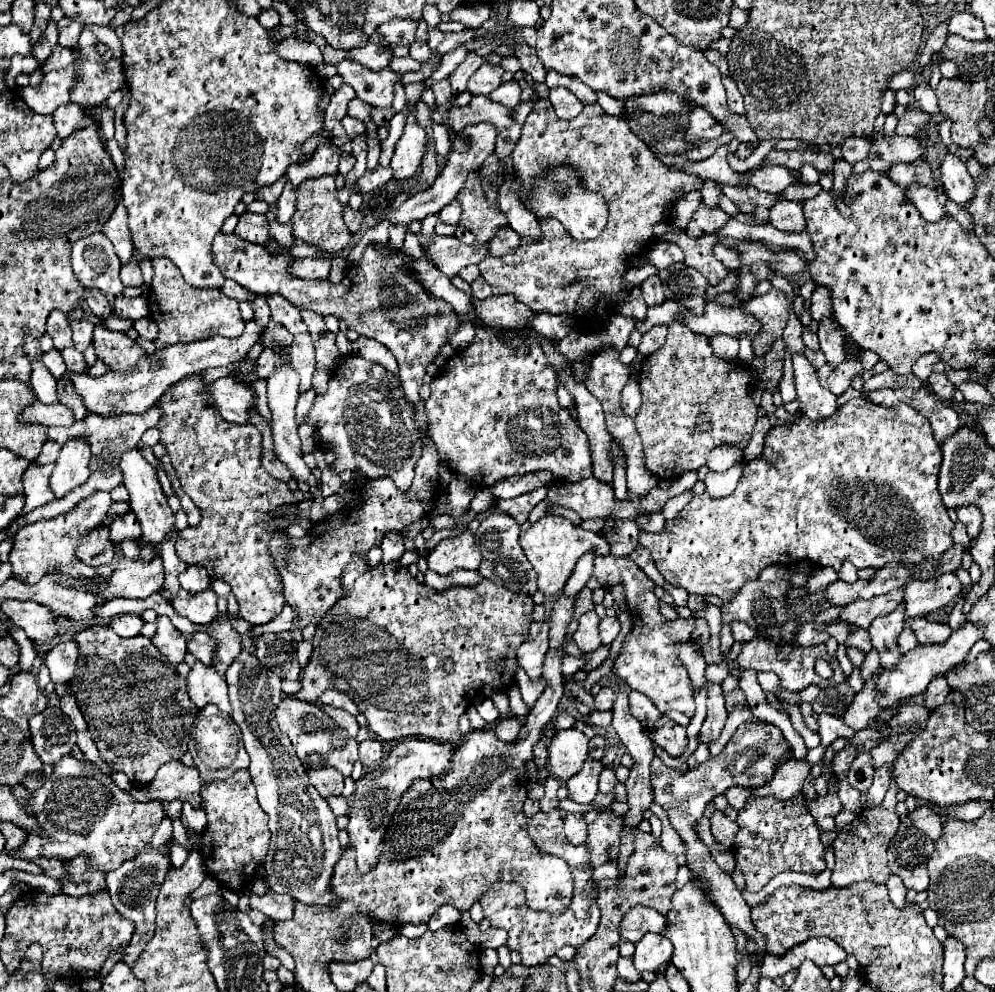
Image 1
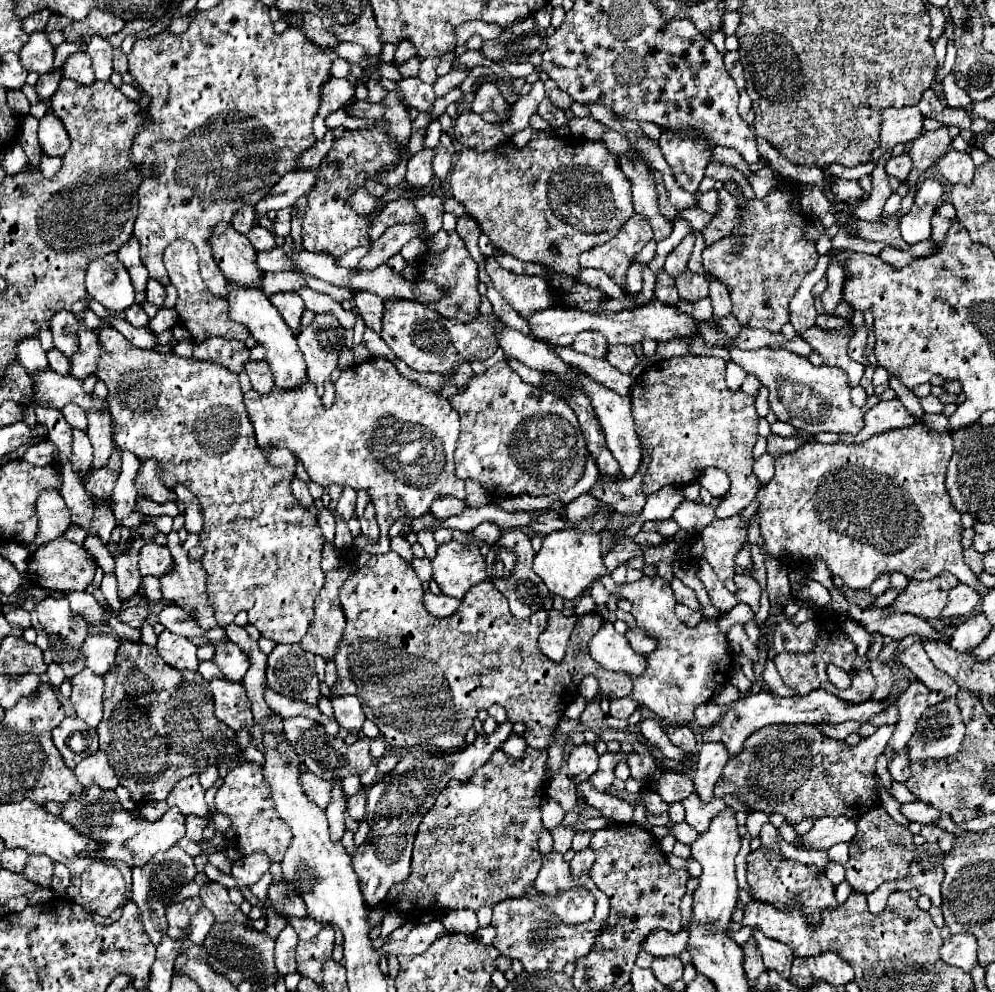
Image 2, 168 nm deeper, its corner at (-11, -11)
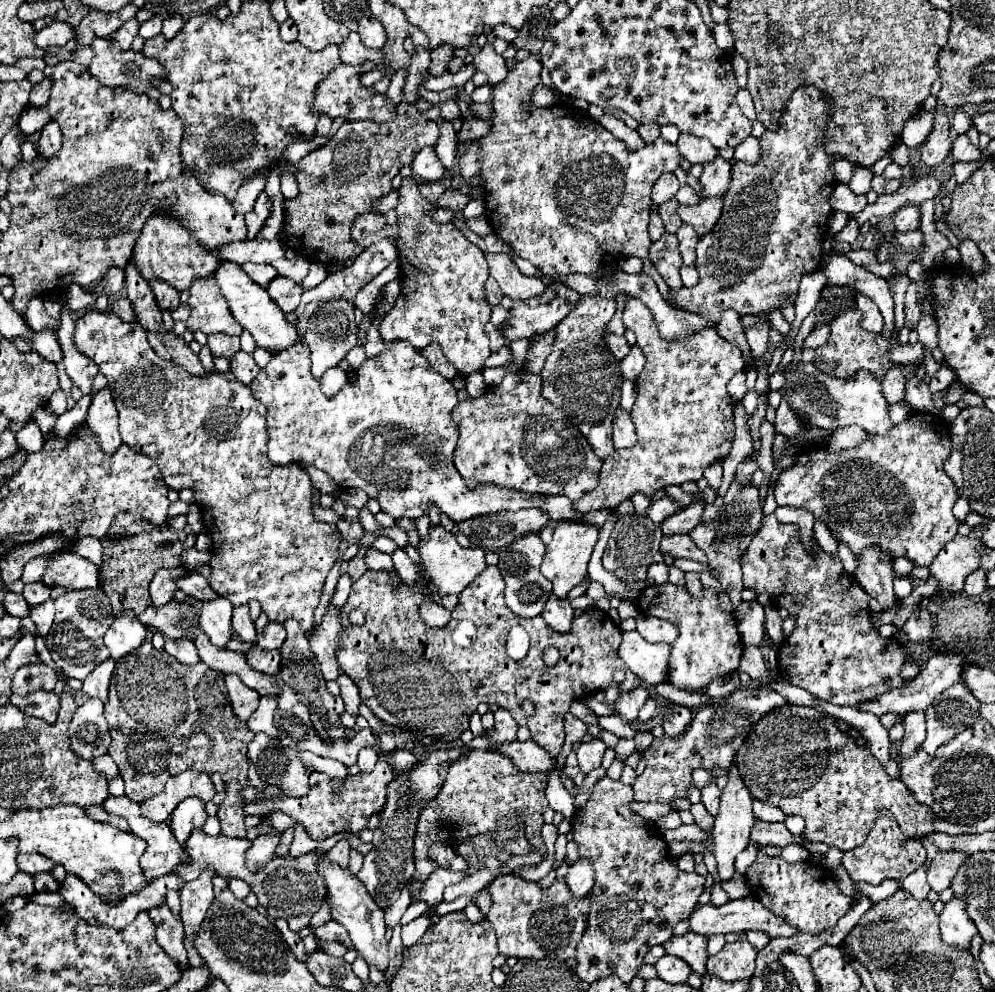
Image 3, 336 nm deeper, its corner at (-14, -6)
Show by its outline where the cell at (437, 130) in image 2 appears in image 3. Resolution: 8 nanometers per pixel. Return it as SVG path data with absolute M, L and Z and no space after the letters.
M415 48L411 66L407 68L409 76L402 101L391 122L343 122L327 144L309 152L295 164L299 196L295 200L285 200L285 224L281 232L281 240L287 248L323 264L351 258L355 248L349 234L351 222L355 222L359 214L375 212L373 202L391 192L391 180L399 174L401 166L411 164L419 150L435 146L439 138L437 122L427 120L415 107L419 86L429 76L429 60L429 52Z

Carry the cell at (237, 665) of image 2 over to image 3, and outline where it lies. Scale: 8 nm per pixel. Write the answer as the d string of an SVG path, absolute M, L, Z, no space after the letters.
M253 646L245 656L253 670L259 670L271 676L279 674L279 662L281 662L279 650L263 650L261 646Z

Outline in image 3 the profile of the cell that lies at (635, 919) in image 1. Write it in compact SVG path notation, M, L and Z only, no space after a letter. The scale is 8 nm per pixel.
M687 932L685 936L671 936L663 948L667 950L667 954L671 956L677 956L681 960L685 960L693 972L697 972L699 976L705 976L707 974L707 968L705 968L705 962L707 962L707 938L699 936L699 934L693 934L693 932Z

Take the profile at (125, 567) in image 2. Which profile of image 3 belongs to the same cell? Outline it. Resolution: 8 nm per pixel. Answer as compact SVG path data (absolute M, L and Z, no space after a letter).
M125 512L115 514L109 532L101 540L103 566L99 572L99 584L111 598L113 612L117 616L137 616L149 606L149 584L159 568L181 566L183 544L177 532L167 524L155 526L147 520L135 520Z

